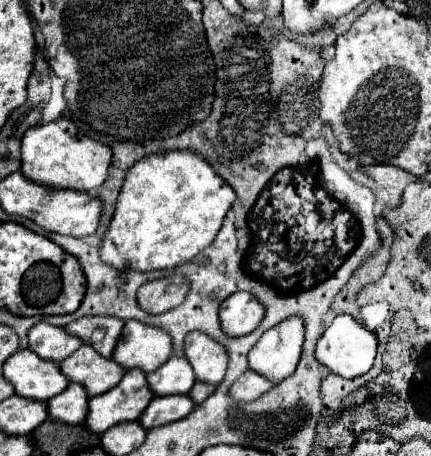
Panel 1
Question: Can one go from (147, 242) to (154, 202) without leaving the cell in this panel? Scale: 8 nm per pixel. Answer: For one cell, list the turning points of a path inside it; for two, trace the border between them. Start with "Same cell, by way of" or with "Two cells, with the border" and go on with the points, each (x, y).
Same cell, by way of (151, 222)

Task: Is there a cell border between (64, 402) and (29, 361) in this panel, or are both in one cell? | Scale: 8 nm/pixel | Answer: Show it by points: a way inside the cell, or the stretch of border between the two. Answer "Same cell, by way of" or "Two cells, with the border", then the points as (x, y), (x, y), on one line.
Two cells, with the border (47, 402), (49, 401), (49, 399), (55, 397), (55, 395), (62, 393), (69, 386), (69, 382)

